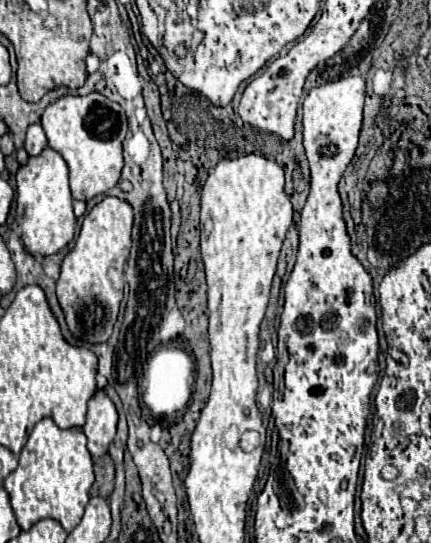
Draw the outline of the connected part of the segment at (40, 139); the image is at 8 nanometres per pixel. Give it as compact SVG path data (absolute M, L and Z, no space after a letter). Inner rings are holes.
M33 124L27 130L27 138L25 138L25 150L29 156L37 156L43 148L47 146L47 138L45 132L41 128L41 124Z

